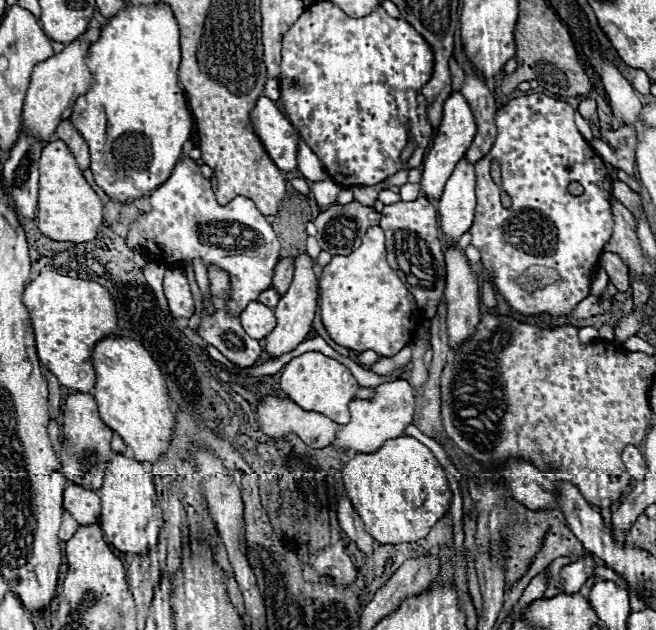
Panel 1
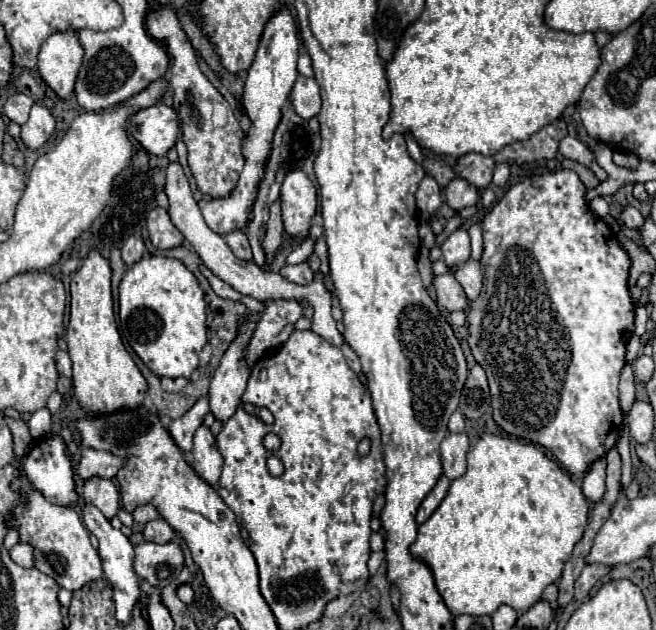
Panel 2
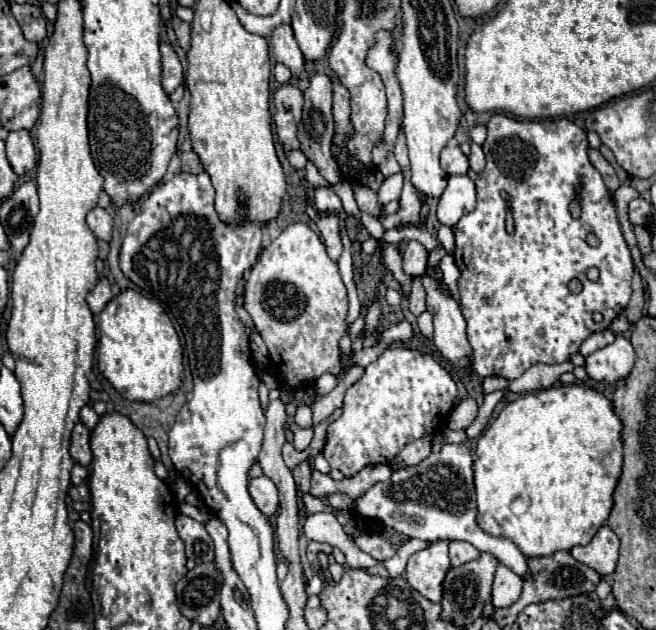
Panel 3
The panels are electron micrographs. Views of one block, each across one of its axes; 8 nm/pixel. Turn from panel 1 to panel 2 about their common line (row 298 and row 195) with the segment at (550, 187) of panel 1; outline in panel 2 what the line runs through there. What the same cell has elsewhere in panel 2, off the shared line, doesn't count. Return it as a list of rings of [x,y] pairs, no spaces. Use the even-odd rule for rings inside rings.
[[[558,170],[558,172],[548,172],[542,176],[536,176],[526,182],[518,182],[512,186],[504,198],[490,210],[490,214],[482,222],[482,232],[484,232],[484,254],[482,254],[482,272],[484,272],[484,288],[478,300],[470,302],[468,310],[468,344],[472,348],[472,354],[476,362],[486,370],[488,374],[488,384],[490,384],[490,394],[492,394],[492,414],[496,424],[516,436],[524,438],[532,444],[544,446],[550,450],[556,460],[564,466],[564,470],[572,476],[572,480],[582,480],[584,474],[590,470],[590,466],[606,456],[610,448],[614,448],[620,430],[622,430],[622,410],[618,402],[618,380],[620,372],[626,364],[624,354],[626,354],[626,342],[634,332],[634,304],[628,292],[628,268],[630,268],[630,258],[622,250],[622,246],[616,240],[616,234],[608,228],[608,224],[594,216],[590,208],[586,206],[584,200],[586,186],[578,178],[576,172],[572,170]]]

